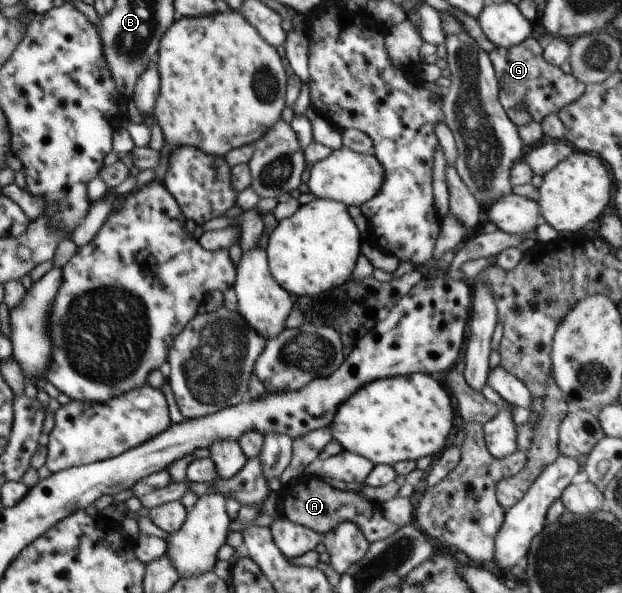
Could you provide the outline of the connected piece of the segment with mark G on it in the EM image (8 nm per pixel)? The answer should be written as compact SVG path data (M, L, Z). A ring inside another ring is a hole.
M532 36L509 49L495 47L488 56L499 82L500 104L517 127L524 127L530 122L541 123L544 117L558 114L562 107L567 107L584 94L586 85L573 74L566 75L559 66L547 63L542 47Z

